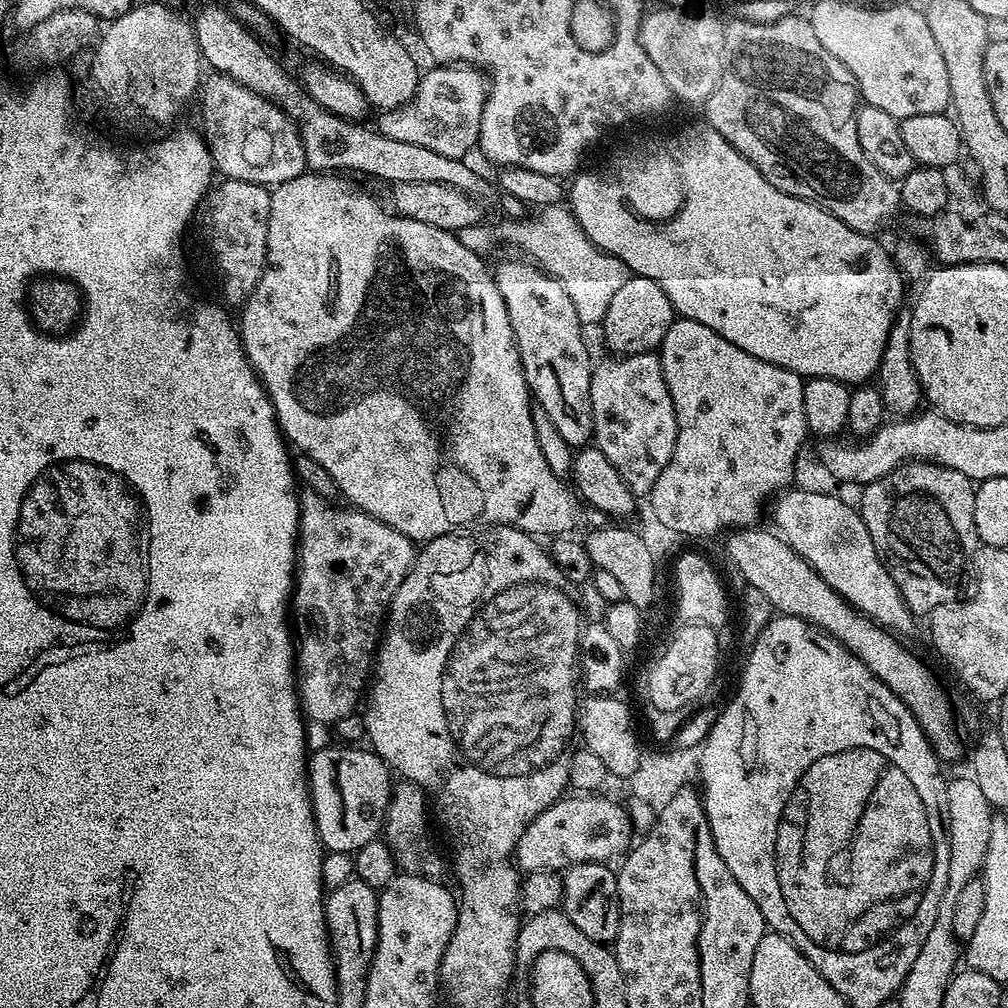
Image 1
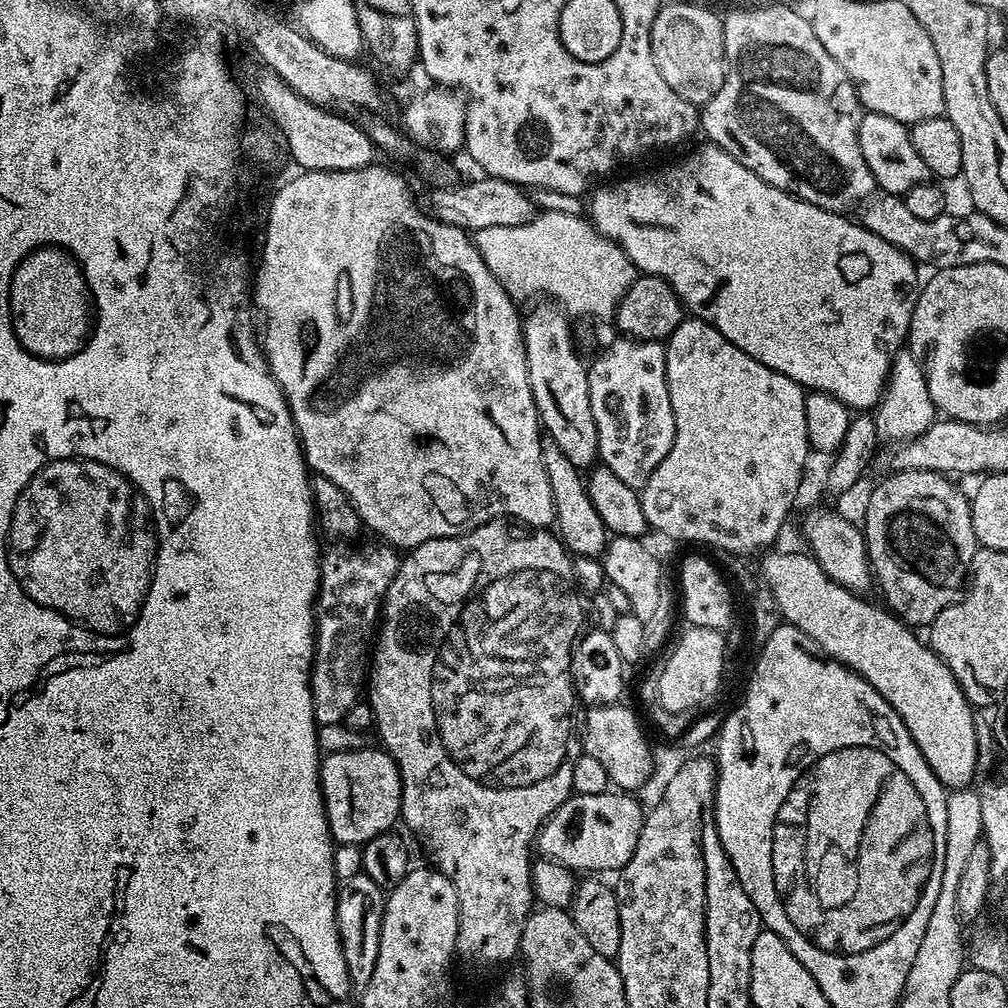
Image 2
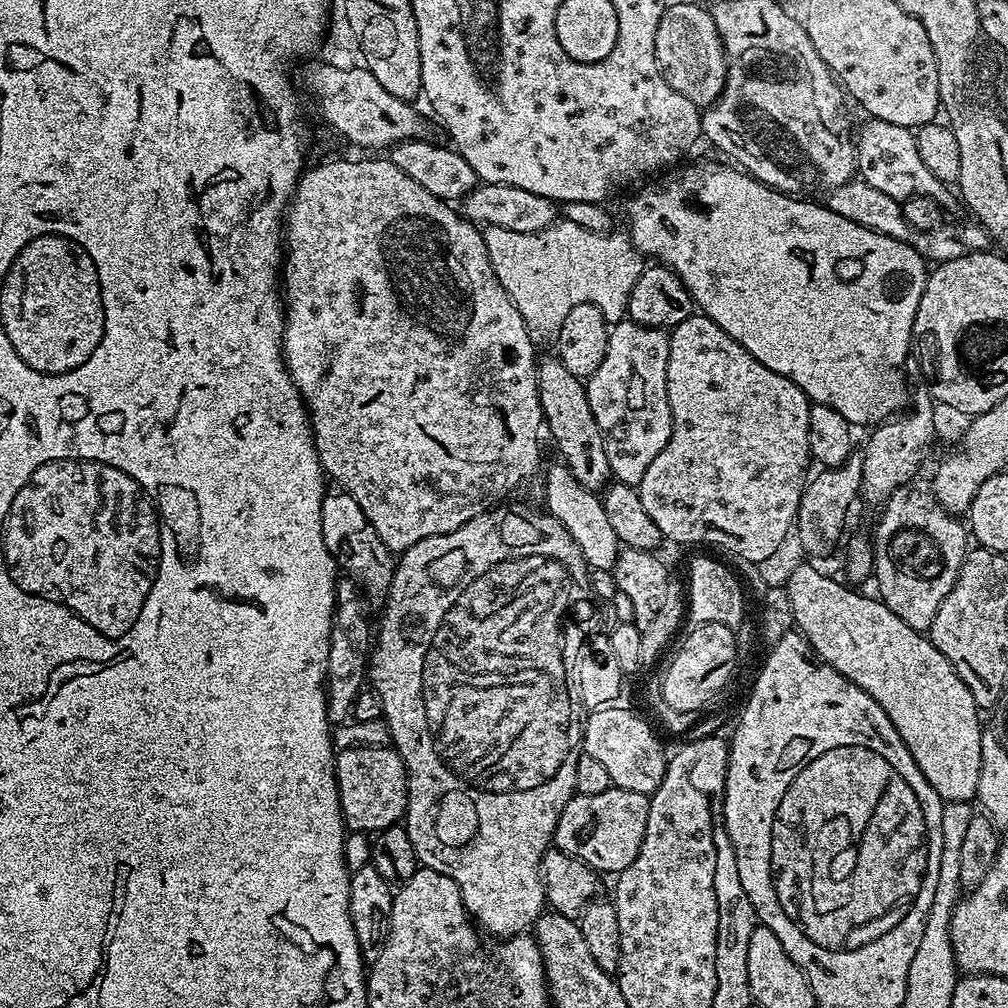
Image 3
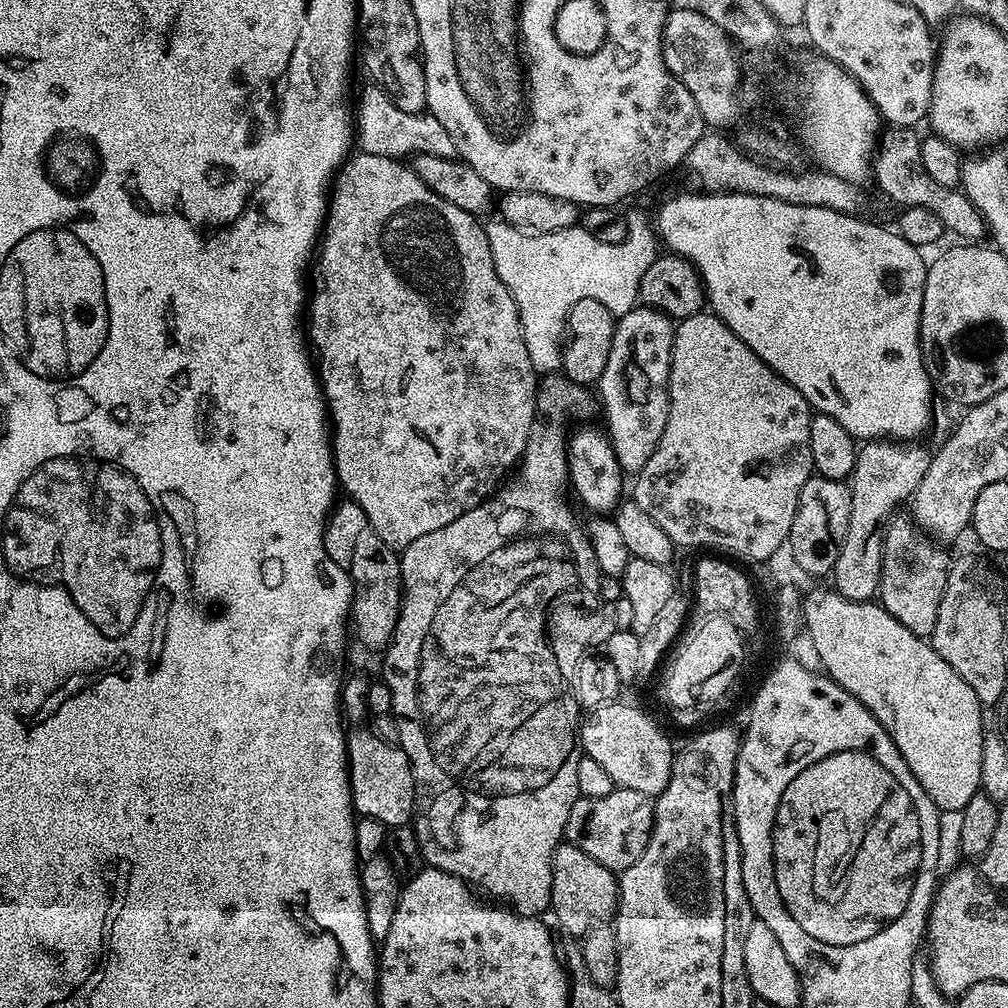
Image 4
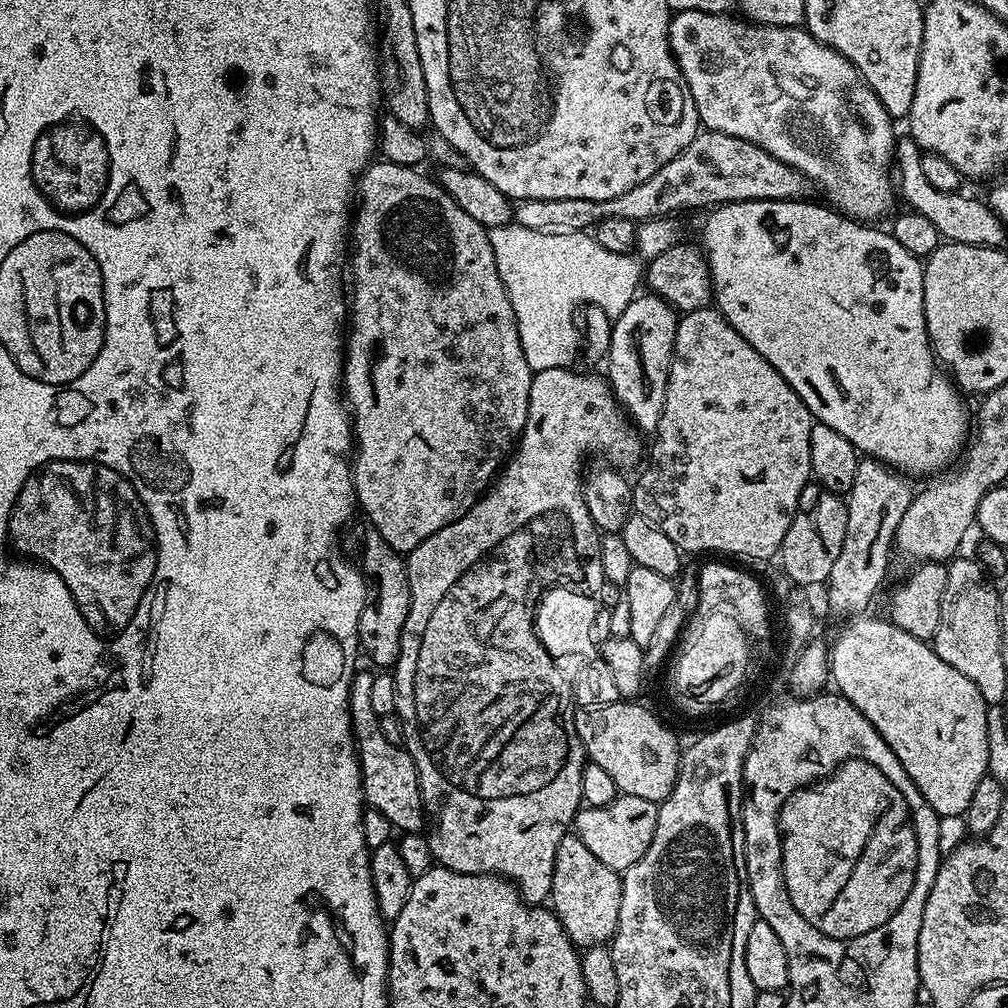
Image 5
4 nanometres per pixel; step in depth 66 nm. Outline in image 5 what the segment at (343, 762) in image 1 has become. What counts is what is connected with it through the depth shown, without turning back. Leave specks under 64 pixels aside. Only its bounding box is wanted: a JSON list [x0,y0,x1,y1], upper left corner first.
[350,670,426,833]

